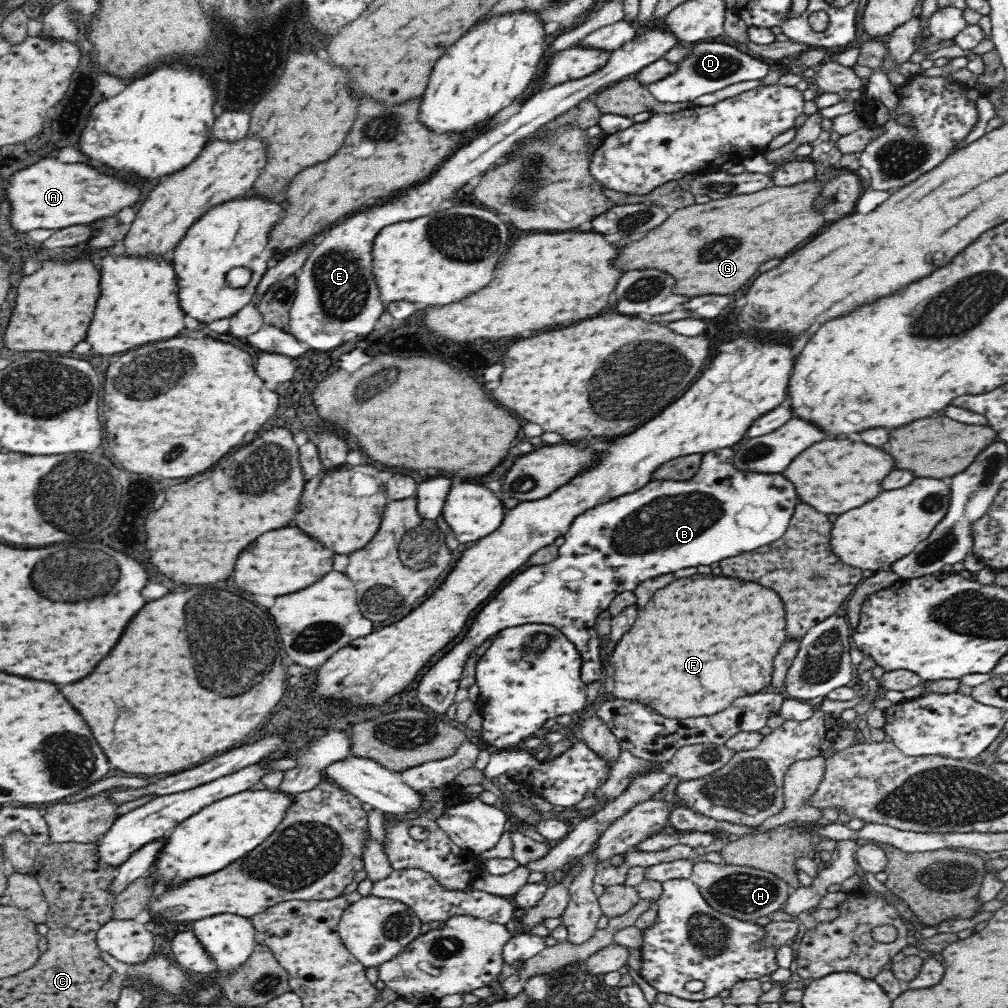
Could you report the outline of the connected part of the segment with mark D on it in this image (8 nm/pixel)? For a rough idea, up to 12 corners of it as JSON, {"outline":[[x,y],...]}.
{"outline":[[715,40],[694,43],[648,90],[690,103],[773,66]]}

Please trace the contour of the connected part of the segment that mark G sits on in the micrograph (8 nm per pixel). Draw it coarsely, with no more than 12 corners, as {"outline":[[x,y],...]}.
{"outline":[[824,182],[670,211],[614,264],[734,294],[826,224]]}

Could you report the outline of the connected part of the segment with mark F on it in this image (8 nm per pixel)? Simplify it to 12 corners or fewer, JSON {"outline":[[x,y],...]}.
{"outline":[[710,574],[652,596],[604,689],[666,718],[772,682],[774,590]]}

